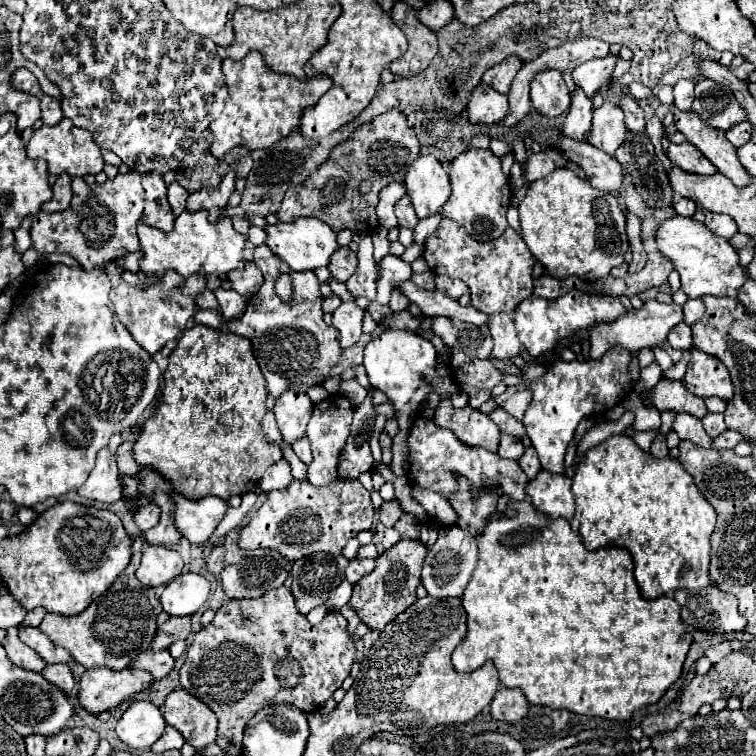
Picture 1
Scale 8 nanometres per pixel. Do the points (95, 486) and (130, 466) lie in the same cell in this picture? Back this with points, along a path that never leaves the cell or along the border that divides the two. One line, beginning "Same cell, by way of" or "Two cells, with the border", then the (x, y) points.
Two cells, with the border (124, 436), (123, 442), (118, 446), (116, 454), (116, 462), (119, 470), (118, 480), (120, 481), (122, 488), (124, 489)

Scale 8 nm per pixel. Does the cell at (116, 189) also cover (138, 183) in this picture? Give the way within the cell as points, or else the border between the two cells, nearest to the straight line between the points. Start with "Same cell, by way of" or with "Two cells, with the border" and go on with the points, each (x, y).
Same cell, by way of (127, 187)

